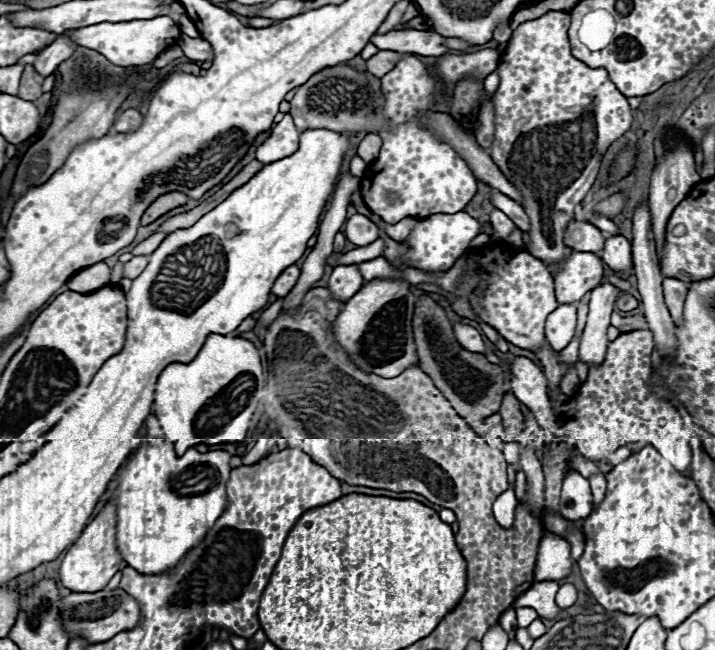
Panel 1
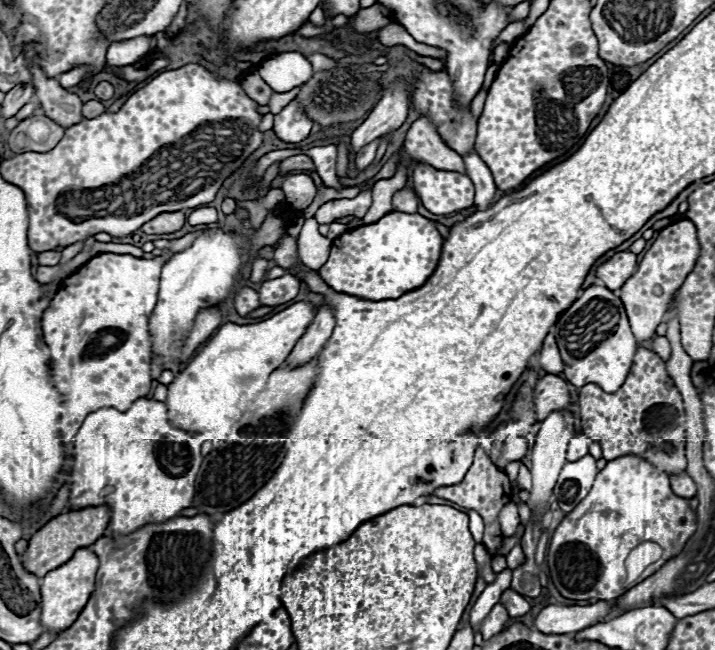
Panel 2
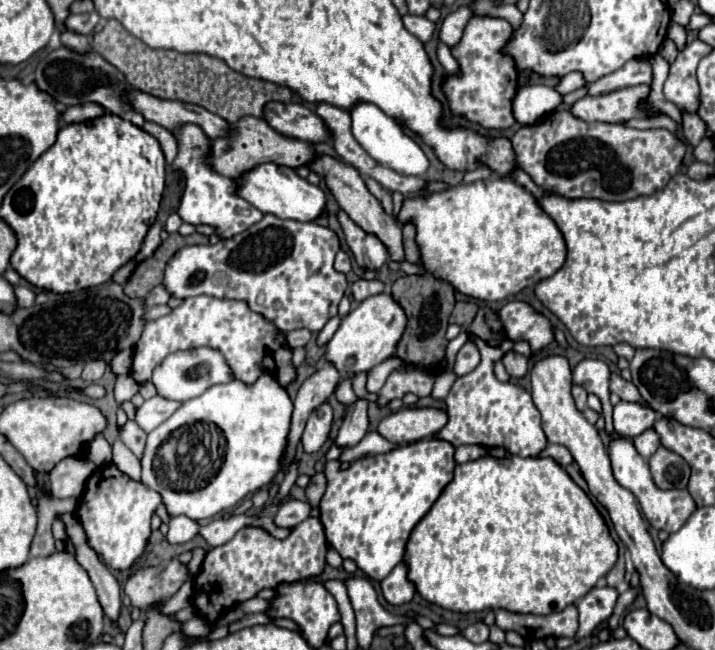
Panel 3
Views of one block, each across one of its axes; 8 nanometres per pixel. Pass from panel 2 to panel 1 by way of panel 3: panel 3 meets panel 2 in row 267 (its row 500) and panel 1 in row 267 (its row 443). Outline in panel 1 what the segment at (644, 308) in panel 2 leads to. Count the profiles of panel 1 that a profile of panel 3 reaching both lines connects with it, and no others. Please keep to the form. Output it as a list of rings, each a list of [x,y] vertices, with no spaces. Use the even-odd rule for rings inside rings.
[[[616,234],[606,238],[602,248],[602,260],[616,272],[624,272],[626,276],[632,274],[632,250],[630,240]]]

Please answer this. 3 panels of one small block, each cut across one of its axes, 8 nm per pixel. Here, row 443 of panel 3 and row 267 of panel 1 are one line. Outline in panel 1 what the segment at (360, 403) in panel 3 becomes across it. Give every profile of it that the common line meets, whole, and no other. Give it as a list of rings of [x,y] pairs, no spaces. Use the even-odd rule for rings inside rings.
[[[340,264],[332,272],[328,288],[334,298],[348,300],[352,298],[352,294],[356,294],[356,290],[360,290],[362,284],[364,284],[364,278],[356,264]]]

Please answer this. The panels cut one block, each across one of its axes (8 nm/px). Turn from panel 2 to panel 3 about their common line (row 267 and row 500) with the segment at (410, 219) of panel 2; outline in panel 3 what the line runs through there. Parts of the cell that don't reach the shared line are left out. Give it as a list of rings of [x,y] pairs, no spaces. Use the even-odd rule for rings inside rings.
[[[424,438],[396,446],[386,454],[358,458],[346,470],[340,470],[338,460],[326,462],[328,488],[320,502],[320,522],[326,530],[328,546],[338,550],[342,558],[352,558],[368,578],[386,578],[404,560],[406,544],[416,524],[450,484],[456,468],[454,450],[446,440]]]

